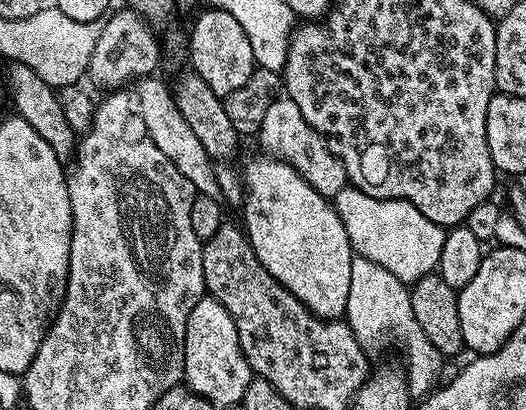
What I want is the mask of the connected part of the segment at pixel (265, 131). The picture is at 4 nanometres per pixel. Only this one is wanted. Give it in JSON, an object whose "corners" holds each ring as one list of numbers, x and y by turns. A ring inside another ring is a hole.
{"corners":[[280,97,273,101,273,105,269,105,269,110,265,112,265,121,261,121,257,142,268,151,268,156,297,169,297,173,301,173,301,177,305,177,305,181,309,181,309,185,313,185,313,189,317,189,317,193,321,193,326,199,334,200,335,195,341,193,341,189,349,186,345,165,341,165,339,158,317,133,317,129,310,127,305,117,301,117,297,101]]}

